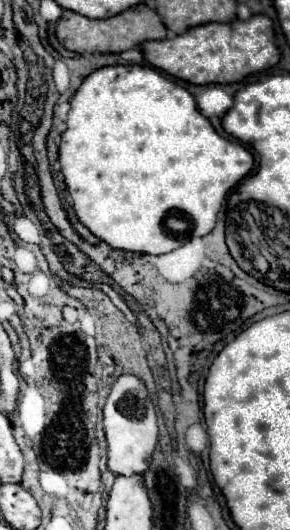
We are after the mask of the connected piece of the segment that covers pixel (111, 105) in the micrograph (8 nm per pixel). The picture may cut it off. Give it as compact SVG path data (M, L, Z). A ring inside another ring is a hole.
M119 64L119 66L105 66L89 74L79 86L79 90L75 92L75 96L71 98L71 110L67 114L67 130L61 134L61 144L59 144L59 164L61 164L61 174L65 178L65 186L73 200L73 210L83 226L87 226L101 242L109 244L111 248L159 256L179 248L191 238L199 238L211 232L211 228L215 226L217 212L225 200L225 194L236 188L239 182L249 175L253 168L253 156L241 144L219 136L213 130L211 122L197 110L195 98L183 86L167 80L155 68L137 66L137 64L127 64L127 66Z

